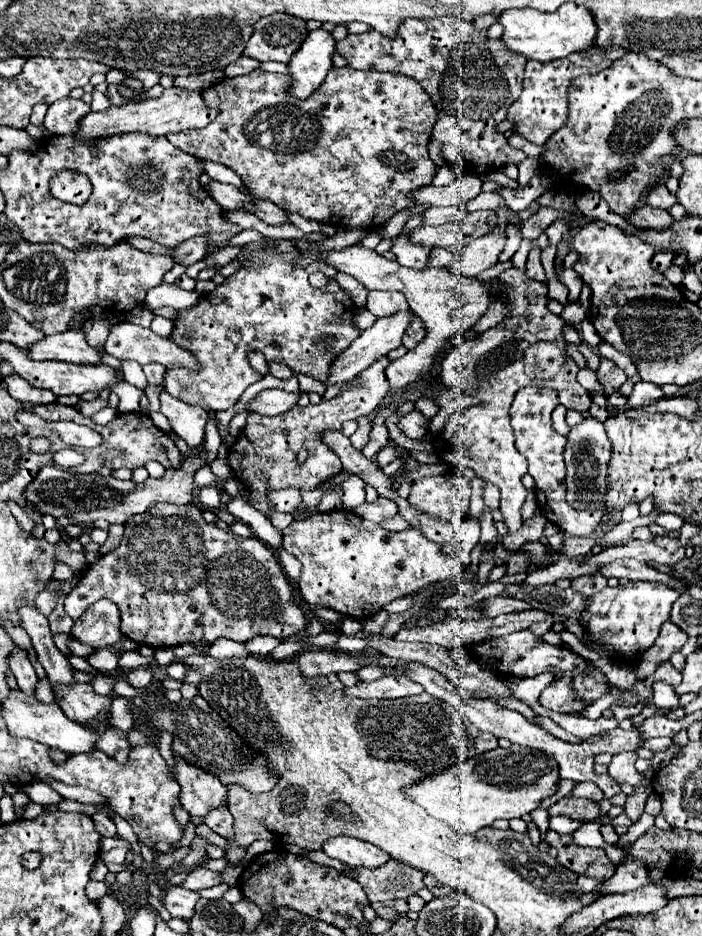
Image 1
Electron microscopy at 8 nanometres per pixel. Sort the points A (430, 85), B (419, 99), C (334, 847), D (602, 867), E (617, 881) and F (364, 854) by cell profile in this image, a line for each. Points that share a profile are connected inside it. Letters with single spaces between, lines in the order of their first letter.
A
B
C F
D
E

